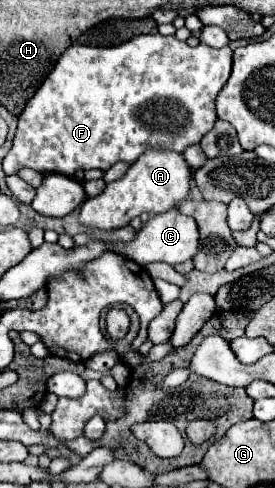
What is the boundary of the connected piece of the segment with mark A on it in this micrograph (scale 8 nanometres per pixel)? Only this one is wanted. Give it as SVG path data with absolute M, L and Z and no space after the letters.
M150 149L136 163L130 165L130 169L122 179L108 183L100 195L88 197L80 209L78 221L84 227L110 231L110 229L126 227L134 217L142 213L164 213L178 201L186 199L190 189L190 179L192 179L192 171L180 153Z

